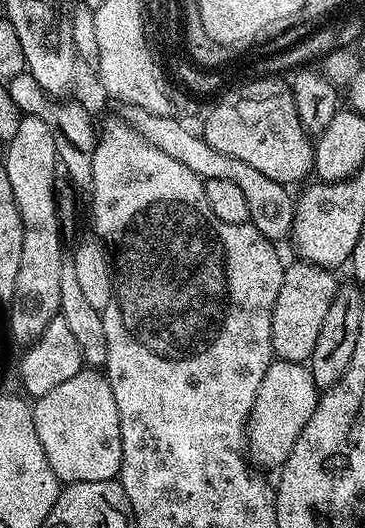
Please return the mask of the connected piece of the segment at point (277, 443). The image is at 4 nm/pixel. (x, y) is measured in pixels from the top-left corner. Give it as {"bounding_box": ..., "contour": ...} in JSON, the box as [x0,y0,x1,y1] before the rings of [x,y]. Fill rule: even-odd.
{"bounding_box":[247,360,318,468],"contour":[[[275,360],[269,365],[263,384],[259,384],[259,392],[255,394],[247,427],[247,448],[258,467],[279,468],[287,456],[291,456],[291,448],[295,448],[299,432],[307,428],[311,412],[315,412],[318,397],[317,385],[306,363]]]}

